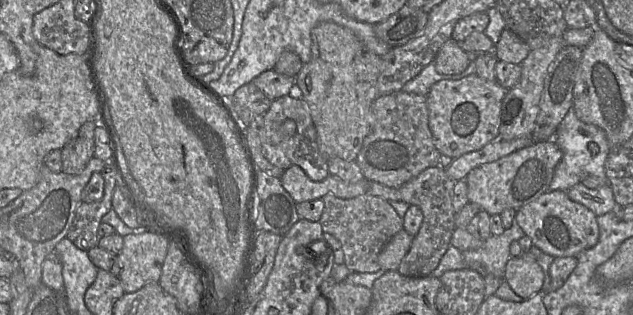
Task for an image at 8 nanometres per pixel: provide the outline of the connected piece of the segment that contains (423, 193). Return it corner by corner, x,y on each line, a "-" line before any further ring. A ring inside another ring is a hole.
438,166
429,167
423,170
416,177
412,178
405,184
403,184
399,190
401,194
401,200
409,205
416,205
421,208
423,212
423,222
418,233
413,237
411,247
405,257
402,259
398,272
408,277
426,277
438,267
442,257
451,245
452,234
455,230
455,215
456,212
453,208
453,190
455,183
454,179
450,178
445,168

